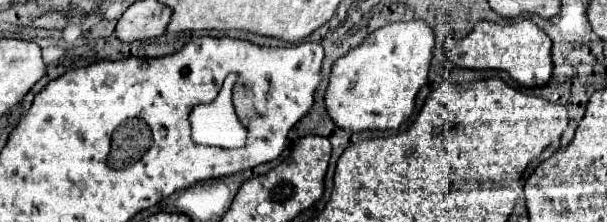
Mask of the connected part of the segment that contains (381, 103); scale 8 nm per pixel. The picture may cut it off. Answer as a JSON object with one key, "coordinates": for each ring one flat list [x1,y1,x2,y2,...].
{"coordinates":[[423,20,393,22,337,58,325,90,325,108,333,124,347,132,397,130,411,116,415,96,427,82,433,46,433,32]]}

